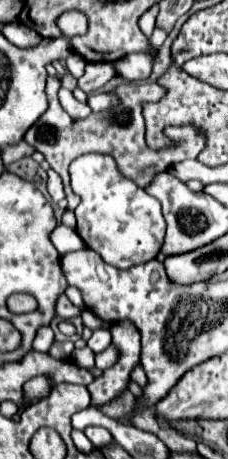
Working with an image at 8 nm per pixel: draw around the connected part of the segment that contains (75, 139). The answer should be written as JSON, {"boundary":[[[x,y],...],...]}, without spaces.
{"boundary":[[[49,76],[47,78],[47,98],[49,98],[49,108],[47,112],[37,120],[37,124],[33,124],[27,134],[25,134],[25,142],[35,146],[41,154],[45,154],[45,160],[51,164],[51,168],[63,178],[65,184],[65,196],[69,202],[69,210],[75,210],[79,204],[79,196],[73,194],[71,190],[71,182],[69,182],[69,164],[89,152],[99,152],[99,154],[107,154],[117,162],[117,168],[123,176],[131,178],[137,186],[145,188],[155,172],[163,172],[167,170],[171,164],[187,160],[187,158],[197,158],[197,154],[203,150],[205,146],[205,135],[199,134],[192,125],[183,126],[183,128],[167,127],[164,134],[175,144],[169,148],[153,150],[147,146],[145,140],[145,118],[143,118],[143,104],[149,100],[161,100],[165,96],[165,88],[161,84],[123,84],[119,86],[115,92],[121,98],[121,106],[113,108],[113,110],[105,110],[101,114],[97,114],[97,118],[89,118],[89,124],[79,124],[75,120],[69,118],[69,114],[61,108],[59,104],[58,91],[61,87],[61,79],[57,76]]]}

